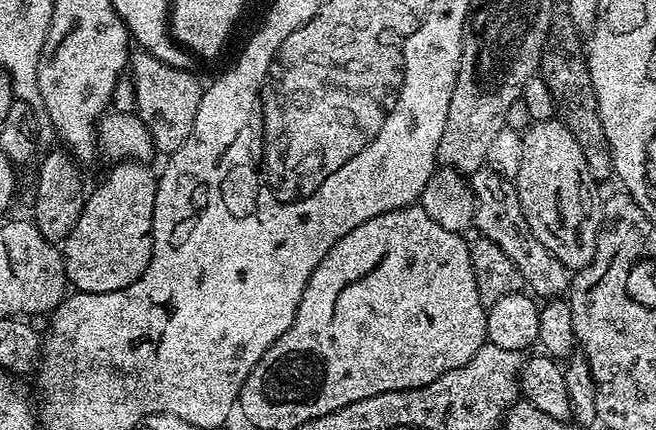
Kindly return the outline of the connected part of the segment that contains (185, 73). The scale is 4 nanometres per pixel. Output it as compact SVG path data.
M143 50L131 53L130 75L136 95L135 115L140 116L142 122L146 122L146 130L150 130L150 138L157 153L176 152L178 146L182 146L182 142L190 138L190 130L194 130L194 117L198 115L198 106L202 102L205 89L205 85L200 84L195 74L192 70L175 69Z

